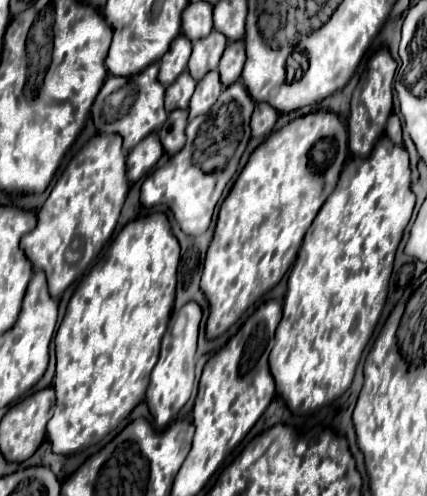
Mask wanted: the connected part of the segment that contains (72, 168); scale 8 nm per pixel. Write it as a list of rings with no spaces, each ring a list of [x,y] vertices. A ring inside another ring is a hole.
[[[96,134],[82,146],[74,160],[68,162],[38,212],[36,228],[20,240],[20,248],[26,252],[28,260],[46,272],[52,298],[60,298],[74,278],[88,268],[92,258],[110,240],[128,188],[126,152],[122,148],[122,136],[118,134]],[[76,238],[84,238],[84,252],[78,262],[68,262],[66,250]]]

